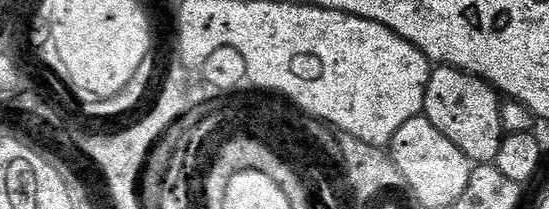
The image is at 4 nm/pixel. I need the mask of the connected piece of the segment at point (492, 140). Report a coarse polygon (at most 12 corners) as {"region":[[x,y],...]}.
{"region":[[431,69],[423,115],[473,165],[495,164],[501,93]]}

